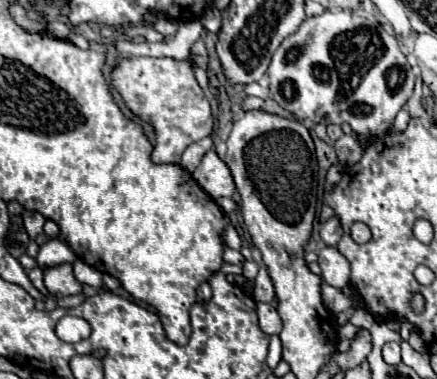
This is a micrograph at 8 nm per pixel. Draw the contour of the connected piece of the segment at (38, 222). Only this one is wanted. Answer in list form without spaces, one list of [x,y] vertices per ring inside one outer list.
[[[24,210],[24,212],[22,212],[22,220],[24,220],[24,228],[26,228],[28,236],[30,236],[32,242],[34,242],[34,238],[36,238],[38,234],[42,234],[42,226],[44,226],[46,218],[44,218],[42,214],[38,214],[38,212]]]

